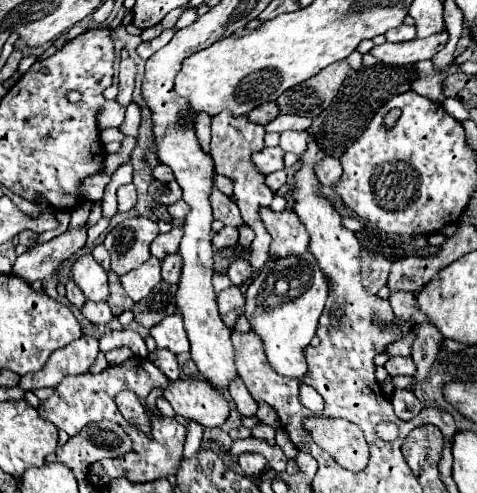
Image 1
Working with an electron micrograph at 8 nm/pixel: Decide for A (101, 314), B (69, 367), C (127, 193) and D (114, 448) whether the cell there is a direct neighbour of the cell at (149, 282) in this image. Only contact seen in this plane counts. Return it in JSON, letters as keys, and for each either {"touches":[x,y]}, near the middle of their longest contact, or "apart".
{"A":"apart","B":"apart","C":"apart","D":"apart"}

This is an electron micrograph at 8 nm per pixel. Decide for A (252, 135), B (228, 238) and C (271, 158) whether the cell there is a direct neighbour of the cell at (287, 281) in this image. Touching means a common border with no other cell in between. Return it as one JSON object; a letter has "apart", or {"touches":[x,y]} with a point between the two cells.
{"A":{"touches":[259,271]},"B":"apart","C":"apart"}

